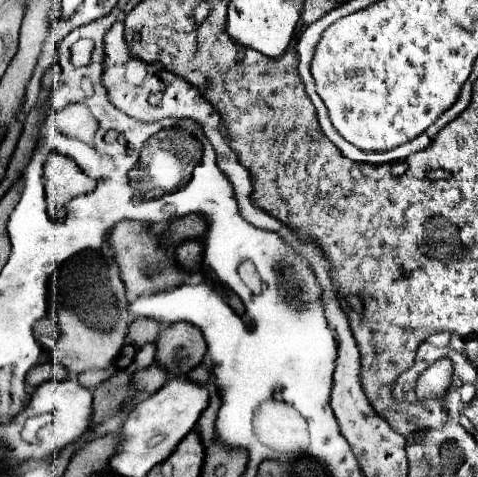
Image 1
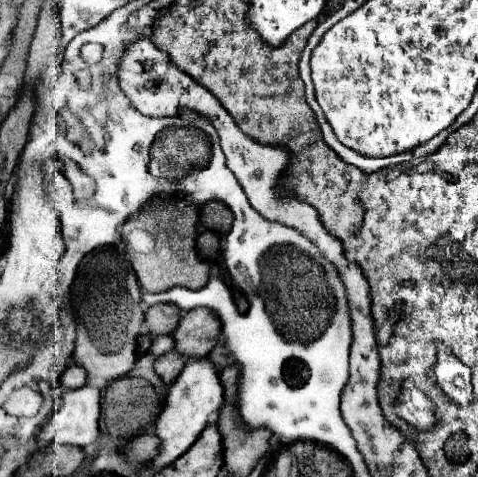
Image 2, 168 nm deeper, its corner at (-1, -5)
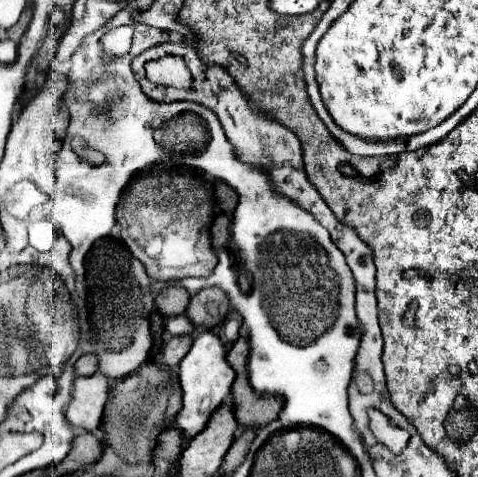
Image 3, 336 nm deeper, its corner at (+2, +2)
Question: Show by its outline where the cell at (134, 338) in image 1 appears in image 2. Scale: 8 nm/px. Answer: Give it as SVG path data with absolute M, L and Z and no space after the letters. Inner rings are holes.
M154 304L146 312L146 324L150 328L152 336L172 334L174 326L180 322L180 310L174 304Z

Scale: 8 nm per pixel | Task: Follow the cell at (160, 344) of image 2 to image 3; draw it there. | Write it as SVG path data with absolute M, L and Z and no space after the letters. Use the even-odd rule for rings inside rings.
M177 315L177 317L169 317L165 321L165 331L173 337L181 337L181 335L189 335L193 331L193 327L187 323L185 315Z

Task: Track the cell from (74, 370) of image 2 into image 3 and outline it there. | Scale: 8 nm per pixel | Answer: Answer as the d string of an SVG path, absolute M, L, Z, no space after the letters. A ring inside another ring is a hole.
M83 355L75 363L77 375L93 375L97 371L97 357L95 355Z

